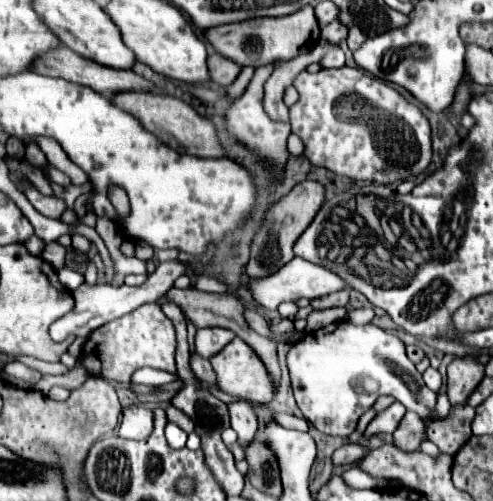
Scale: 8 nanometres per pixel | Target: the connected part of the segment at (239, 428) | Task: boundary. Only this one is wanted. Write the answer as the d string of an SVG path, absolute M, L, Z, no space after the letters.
M236 402L236 404L230 404L228 408L230 408L230 424L238 434L238 446L246 448L254 440L258 430L254 408L246 402Z

